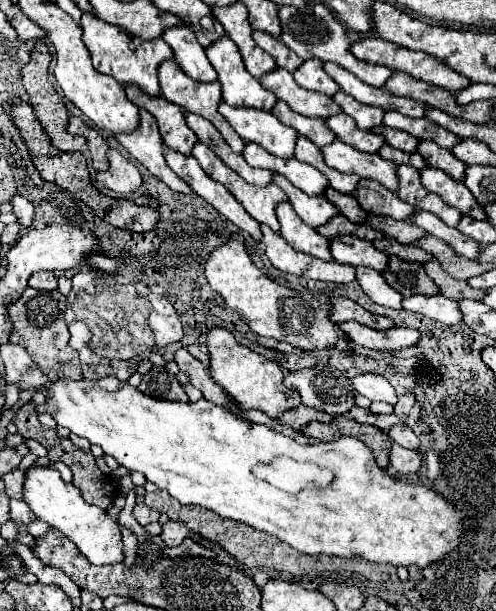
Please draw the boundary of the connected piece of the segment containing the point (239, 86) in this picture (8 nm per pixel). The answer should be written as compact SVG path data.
M223 37L207 49L207 57L213 69L219 75L223 87L223 101L231 107L253 107L271 111L275 105L275 95L263 89L261 83L245 69L245 63L239 55L239 47Z

